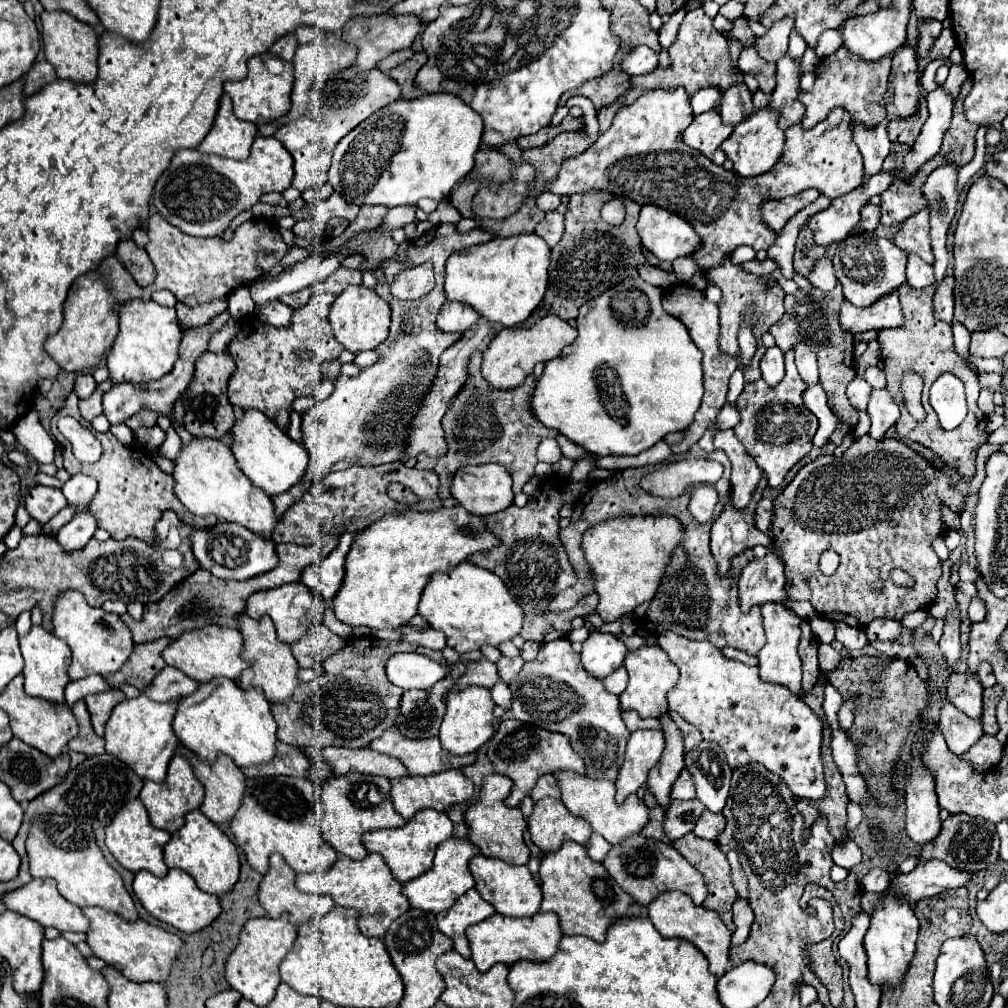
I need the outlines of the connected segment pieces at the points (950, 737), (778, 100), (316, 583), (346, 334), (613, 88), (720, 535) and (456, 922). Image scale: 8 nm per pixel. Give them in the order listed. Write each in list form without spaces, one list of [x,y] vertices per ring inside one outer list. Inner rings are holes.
[[[946,702],[942,706],[938,726],[944,730],[948,748],[958,756],[964,754],[966,750],[970,750],[970,746],[974,746],[978,742],[978,738],[982,738],[982,734],[984,734],[980,720],[966,718],[966,714],[962,714],[950,702]]]
[[[788,54],[776,62],[776,88],[772,92],[770,108],[778,110],[778,126],[786,130],[792,124],[798,124],[804,116],[804,106],[798,102],[800,94],[800,64],[794,62]]]
[[[342,534],[338,546],[328,554],[328,558],[308,566],[302,572],[302,582],[306,586],[310,586],[312,590],[316,590],[326,602],[334,600],[334,594],[338,594],[338,590],[342,588],[342,578],[344,578],[344,558],[354,542],[356,534]]]
[[[348,286],[330,308],[330,326],[334,330],[336,340],[350,352],[372,350],[380,342],[386,340],[390,328],[390,306],[370,288],[366,286]]]
[[[616,66],[616,70],[612,70],[608,76],[590,80],[590,82],[586,82],[584,86],[580,86],[578,90],[563,94],[558,105],[564,106],[570,97],[576,94],[584,94],[584,96],[588,96],[588,98],[594,102],[596,110],[600,110],[602,106],[612,104],[612,102],[616,102],[622,94],[626,94],[626,92],[630,90],[630,80],[632,80],[632,76],[626,74],[620,66]]]
[[[762,478],[746,510],[738,512],[732,508],[732,504],[726,504],[724,512],[714,520],[710,550],[718,564],[718,576],[724,576],[730,570],[732,558],[738,556],[742,550],[754,548],[756,544],[762,544],[762,546],[772,544],[772,536],[766,532],[760,532],[754,524],[756,506],[762,500],[762,492],[766,484],[768,484],[766,478]]]
[[[470,888],[464,896],[456,900],[456,904],[444,912],[440,912],[438,918],[438,928],[454,940],[454,948],[464,956],[470,958],[470,944],[466,938],[466,928],[494,916],[496,910],[488,902],[480,898],[476,888]]]

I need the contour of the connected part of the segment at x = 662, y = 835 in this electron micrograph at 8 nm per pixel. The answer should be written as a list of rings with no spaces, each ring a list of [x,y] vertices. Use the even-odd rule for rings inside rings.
[[[646,790],[646,796],[644,796],[644,804],[648,806],[650,810],[650,822],[646,824],[646,828],[640,832],[644,838],[654,838],[654,840],[660,840],[660,842],[668,842],[672,846],[672,840],[666,838],[666,830],[664,830],[664,810],[662,806],[652,798],[652,794]]]

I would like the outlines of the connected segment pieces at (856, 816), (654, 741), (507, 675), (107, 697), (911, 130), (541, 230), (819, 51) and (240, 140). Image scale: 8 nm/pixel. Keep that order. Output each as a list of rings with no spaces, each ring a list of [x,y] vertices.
[[[850,802],[848,804],[848,836],[858,828],[858,824],[862,822],[862,810],[858,808],[858,804],[854,804],[854,802]]]
[[[636,730],[630,734],[624,764],[616,782],[616,802],[622,804],[630,794],[646,784],[648,772],[658,764],[664,750],[664,734],[660,730]]]
[[[502,656],[496,666],[498,666],[498,672],[500,672],[500,678],[506,684],[510,684],[520,674],[520,670],[524,666],[524,660],[520,656],[518,658],[506,658],[506,656]]]
[[[116,688],[112,690],[106,690],[106,692],[98,692],[98,694],[90,694],[84,698],[86,700],[86,706],[88,706],[88,712],[92,716],[92,726],[94,726],[94,732],[98,736],[104,736],[104,726],[110,718],[110,712],[116,704],[120,704],[124,700],[124,694]]]
[[[922,98],[918,114],[914,114],[912,118],[906,118],[906,120],[892,120],[888,124],[890,140],[906,144],[906,146],[912,148],[914,142],[916,142],[916,138],[918,138],[918,134],[920,134],[922,124],[926,122],[926,118],[928,118],[928,108],[926,108],[926,100]]]
[[[556,210],[548,212],[546,218],[536,226],[536,234],[542,236],[550,248],[554,248],[564,234],[564,216]]]
[[[835,30],[827,31],[827,37],[822,37],[818,39],[818,44],[815,49],[815,52],[818,57],[825,58],[838,50],[843,45],[843,41],[841,37],[828,37],[834,36]]]
[[[224,94],[218,104],[214,126],[208,132],[208,136],[202,140],[198,150],[234,160],[246,160],[256,132],[258,132],[256,124],[242,122],[240,118],[236,118],[230,96]]]

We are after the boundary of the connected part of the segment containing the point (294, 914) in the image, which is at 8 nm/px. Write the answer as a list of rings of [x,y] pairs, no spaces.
[[[272,854],[270,856],[270,870],[268,874],[264,876],[262,884],[260,884],[260,890],[258,890],[258,898],[260,898],[260,904],[264,906],[264,910],[268,912],[270,918],[280,918],[282,914],[290,914],[290,922],[292,924],[302,924],[302,922],[308,922],[310,918],[316,918],[316,916],[326,916],[332,908],[334,908],[334,902],[328,898],[328,896],[320,896],[320,894],[304,894],[296,888],[296,872],[284,862],[282,856],[278,854]]]

